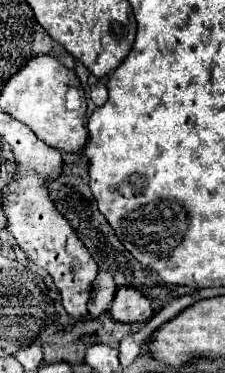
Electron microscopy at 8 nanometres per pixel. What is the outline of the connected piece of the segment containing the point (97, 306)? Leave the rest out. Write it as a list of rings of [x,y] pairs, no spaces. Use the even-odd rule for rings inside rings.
[[[100,271],[96,281],[94,281],[90,301],[88,301],[88,313],[90,315],[100,315],[100,313],[108,311],[110,303],[114,299],[114,293],[116,293],[114,277],[110,277],[110,273],[106,273],[106,271]]]

